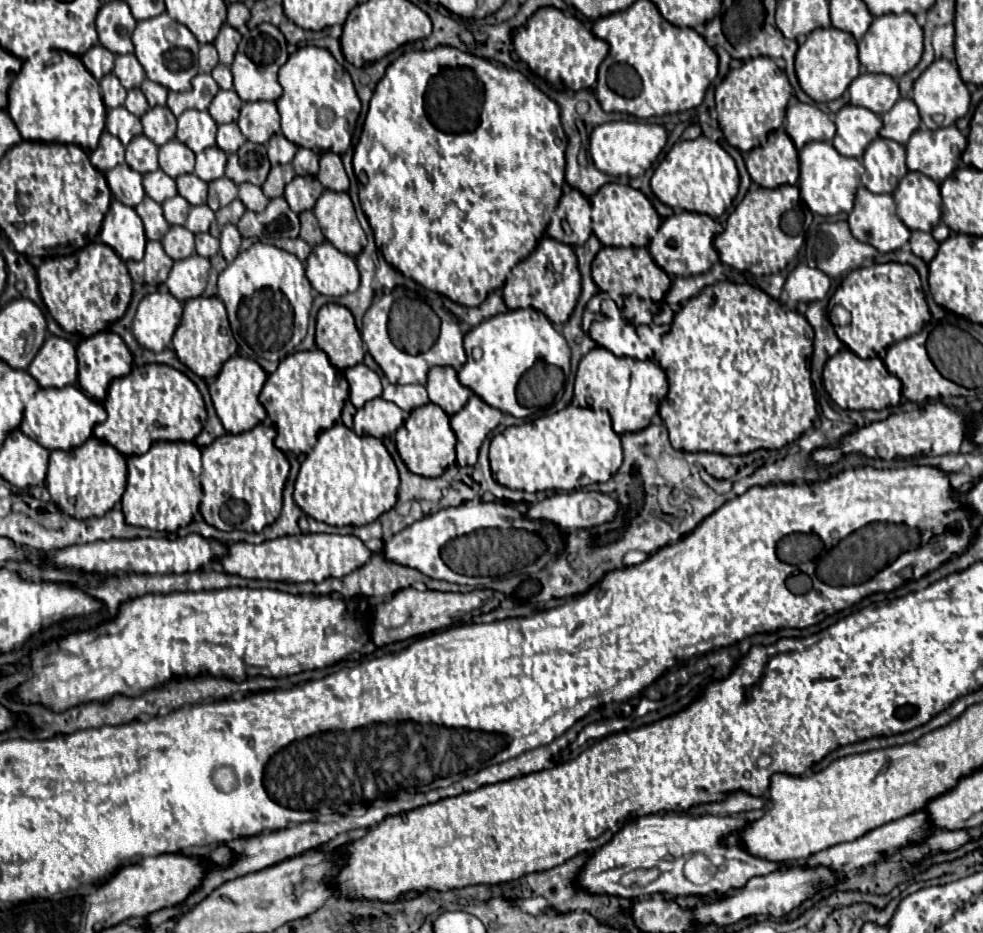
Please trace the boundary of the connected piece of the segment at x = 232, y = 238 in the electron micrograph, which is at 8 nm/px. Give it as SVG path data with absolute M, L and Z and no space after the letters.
M227 224L221 230L221 254L225 256L225 260L231 264L231 260L235 260L235 256L239 254L239 246L241 246L241 234L233 224Z

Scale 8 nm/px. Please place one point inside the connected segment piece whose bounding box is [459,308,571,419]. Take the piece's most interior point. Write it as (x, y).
(512, 342)

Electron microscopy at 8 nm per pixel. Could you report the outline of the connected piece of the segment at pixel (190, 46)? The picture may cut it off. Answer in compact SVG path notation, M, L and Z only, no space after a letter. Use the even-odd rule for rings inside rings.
M163 12L155 18L137 22L137 28L135 28L131 40L135 44L135 56L137 56L139 64L143 66L149 80L153 80L153 82L157 82L163 88L173 90L173 92L191 90L191 80L199 72L199 66L197 66L199 42L195 40L195 36L191 36L191 32L187 32L187 28L183 28L183 24L171 20L171 16L167 16L167 12ZM167 28L177 30L177 40L175 42L169 42L165 38Z

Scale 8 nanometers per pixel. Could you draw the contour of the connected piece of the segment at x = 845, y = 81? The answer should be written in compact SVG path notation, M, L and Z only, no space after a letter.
M819 28L807 36L795 54L795 72L803 92L815 102L831 102L839 98L859 76L857 42L851 34L837 28Z

